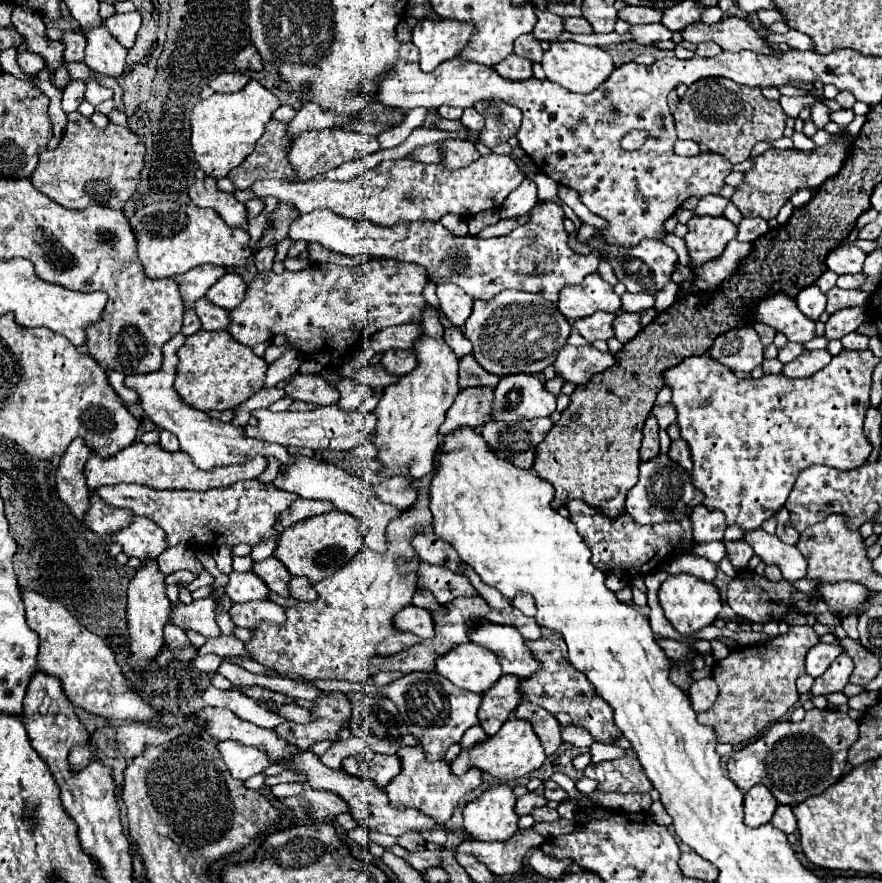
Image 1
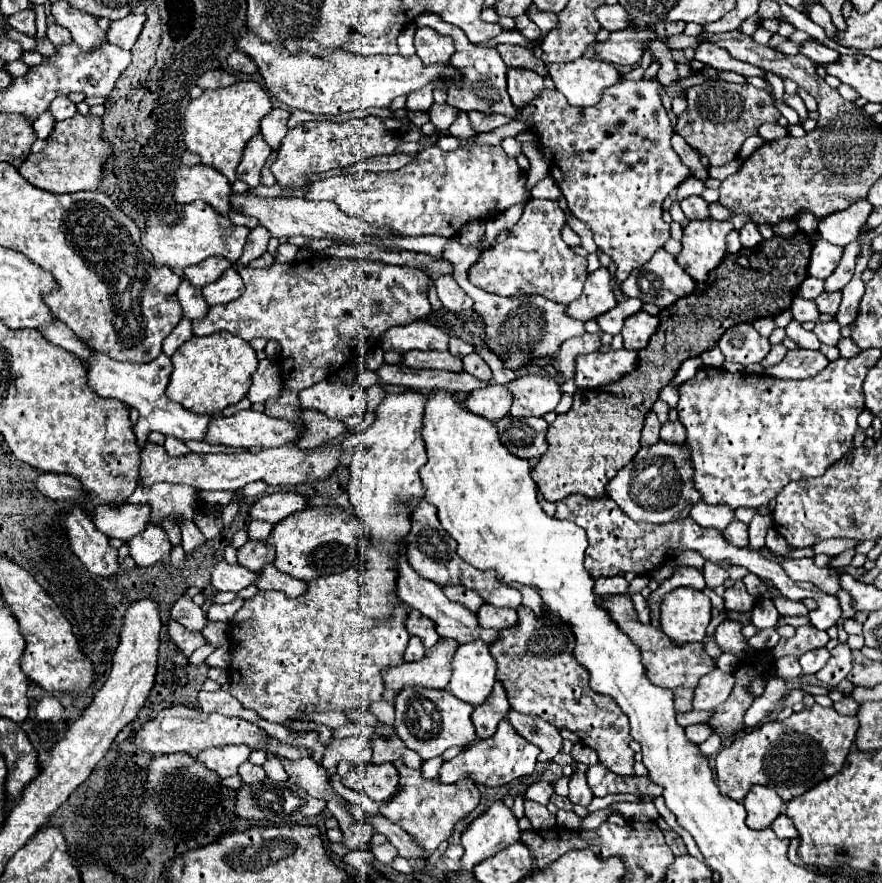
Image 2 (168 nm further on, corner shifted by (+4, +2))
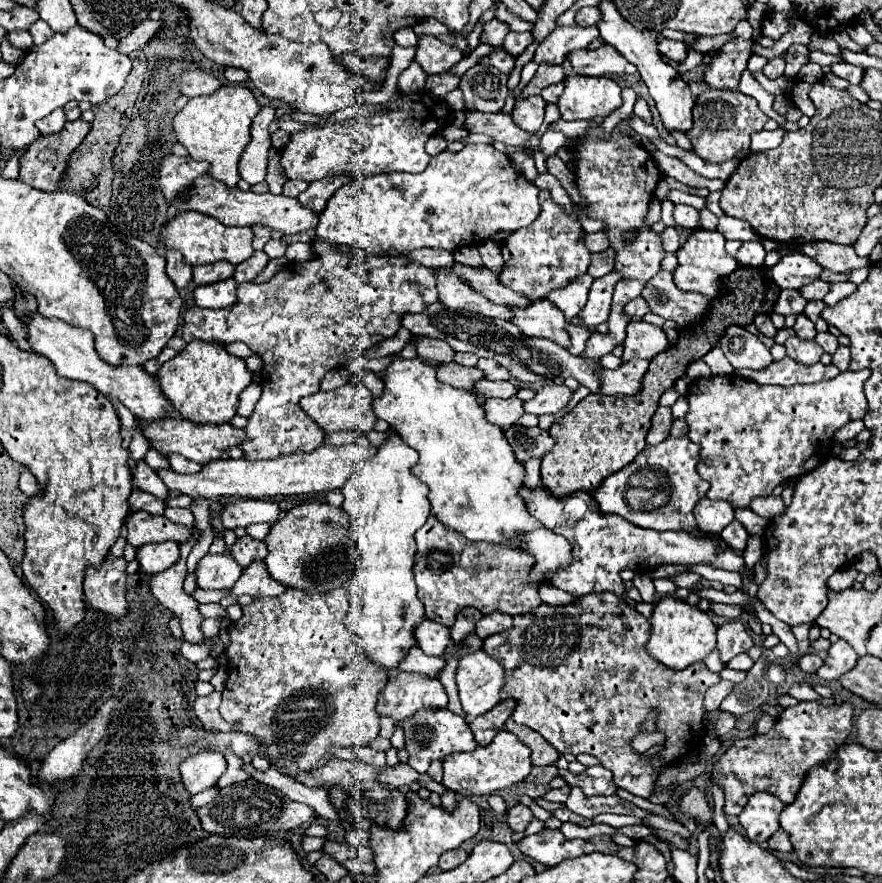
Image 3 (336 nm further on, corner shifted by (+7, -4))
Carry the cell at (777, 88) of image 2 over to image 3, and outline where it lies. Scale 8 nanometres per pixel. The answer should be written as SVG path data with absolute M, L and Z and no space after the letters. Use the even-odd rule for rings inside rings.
M782 56L775 57L768 61L763 68L763 74L771 80L775 80L784 75L785 61Z

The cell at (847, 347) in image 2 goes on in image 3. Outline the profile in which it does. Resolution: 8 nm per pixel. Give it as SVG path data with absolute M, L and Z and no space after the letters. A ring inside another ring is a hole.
M839 347L839 349L833 353L833 365L835 365L839 371L847 371L847 367L849 367L849 347Z

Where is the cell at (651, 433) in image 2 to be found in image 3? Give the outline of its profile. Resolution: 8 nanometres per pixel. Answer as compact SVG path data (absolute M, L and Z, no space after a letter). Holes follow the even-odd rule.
M659 405L655 415L653 415L653 425L651 425L649 433L647 433L647 445L657 445L663 439L667 439L669 431L671 431L671 425L673 425L671 409Z

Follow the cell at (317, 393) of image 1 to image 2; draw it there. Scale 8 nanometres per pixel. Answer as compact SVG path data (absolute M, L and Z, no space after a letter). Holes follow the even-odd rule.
M330 381L316 383L298 393L302 407L322 411L330 419L344 419L350 415L364 417L366 391L360 385L334 385Z

